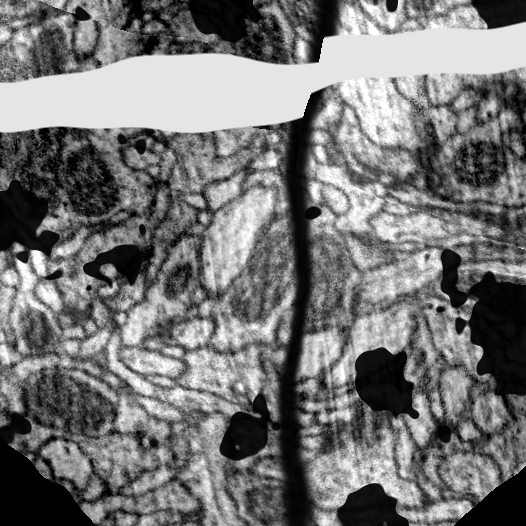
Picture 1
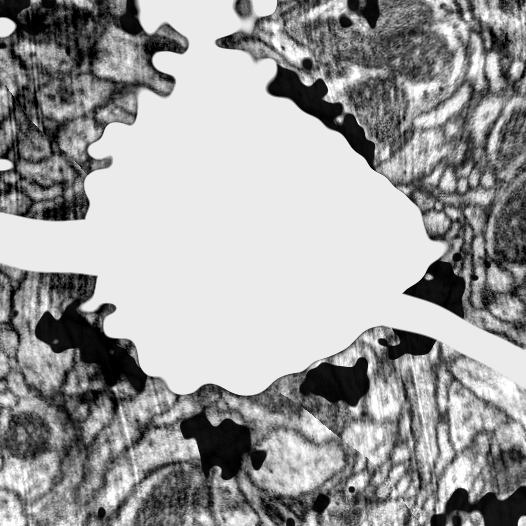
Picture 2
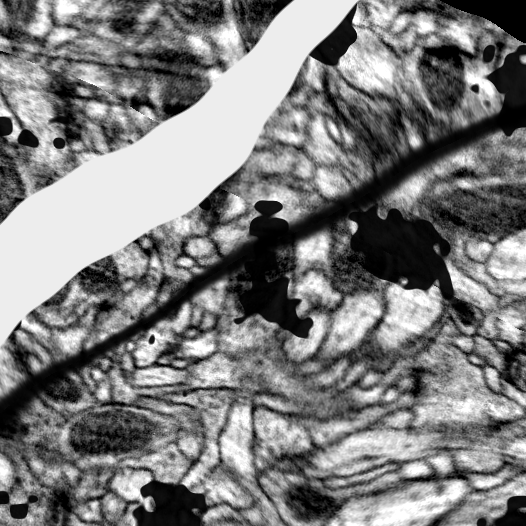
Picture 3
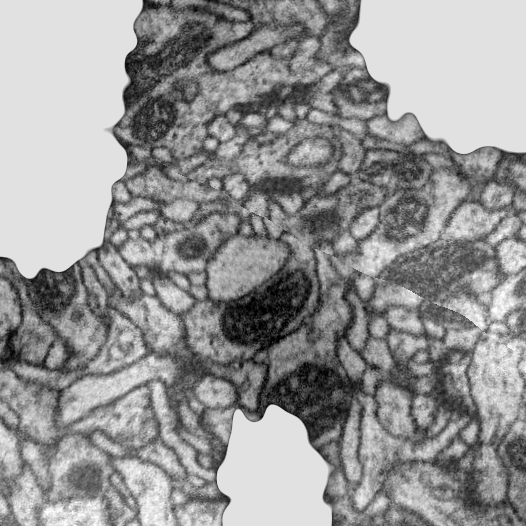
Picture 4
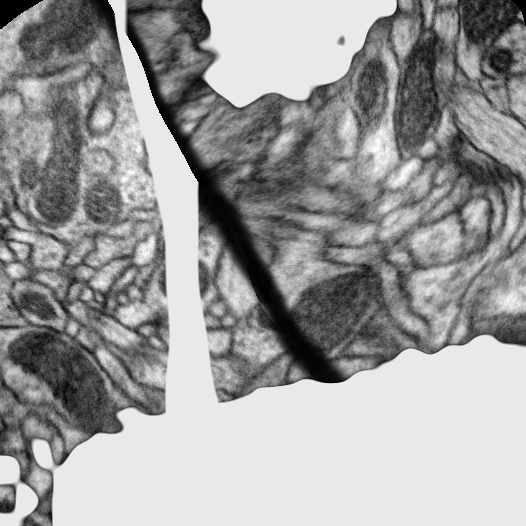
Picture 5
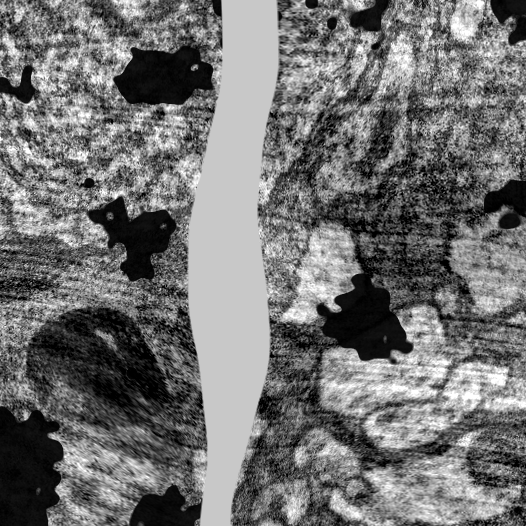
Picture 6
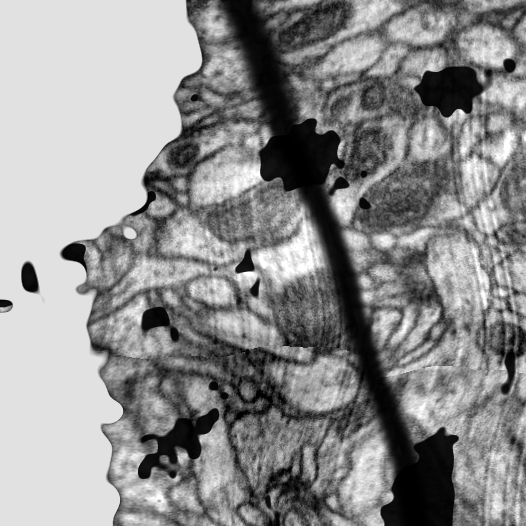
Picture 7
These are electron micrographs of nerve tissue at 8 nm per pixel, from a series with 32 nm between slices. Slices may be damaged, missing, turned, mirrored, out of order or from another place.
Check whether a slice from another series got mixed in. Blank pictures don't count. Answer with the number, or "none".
6

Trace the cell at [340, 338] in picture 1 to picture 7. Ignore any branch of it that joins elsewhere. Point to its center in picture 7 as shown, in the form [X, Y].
[244, 330]

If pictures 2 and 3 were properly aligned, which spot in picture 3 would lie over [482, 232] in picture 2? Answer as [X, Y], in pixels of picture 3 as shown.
[132, 401]

